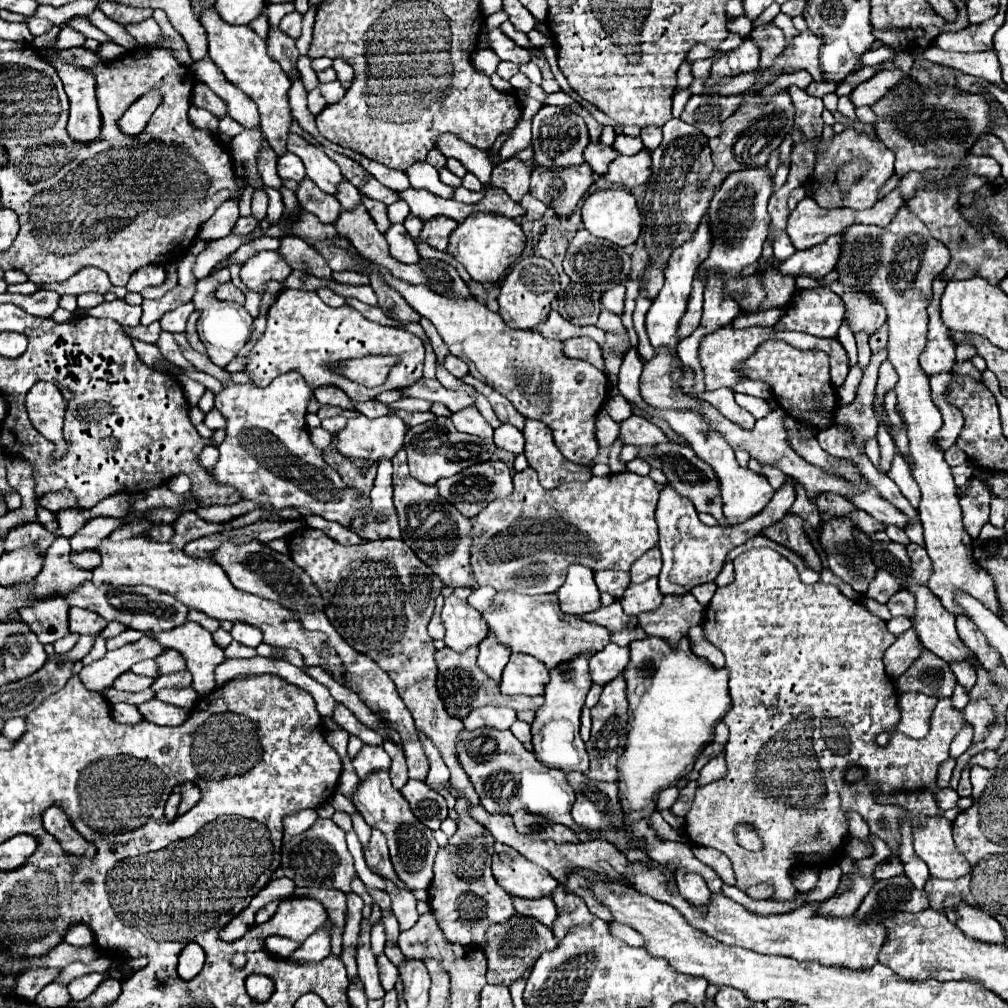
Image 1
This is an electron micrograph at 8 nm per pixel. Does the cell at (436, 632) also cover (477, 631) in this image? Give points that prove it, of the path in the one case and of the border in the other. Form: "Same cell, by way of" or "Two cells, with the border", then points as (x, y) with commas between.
Two cells, with the border (444, 640), (445, 627), (442, 623), (442, 609), (444, 608), (444, 603), (446, 600), (445, 598)

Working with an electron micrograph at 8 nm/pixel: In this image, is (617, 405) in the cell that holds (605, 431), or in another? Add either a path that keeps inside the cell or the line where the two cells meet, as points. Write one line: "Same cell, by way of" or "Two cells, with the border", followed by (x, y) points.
Two cells, with the border (603, 409), (610, 414), (610, 417), (612, 417), (612, 419), (616, 421), (616, 423), (620, 424)

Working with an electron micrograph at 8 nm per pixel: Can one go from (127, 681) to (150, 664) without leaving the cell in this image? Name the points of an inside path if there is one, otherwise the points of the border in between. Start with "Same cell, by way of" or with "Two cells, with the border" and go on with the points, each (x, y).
Two cells, with the border (130, 670), (132, 673), (153, 677), (155, 680)

